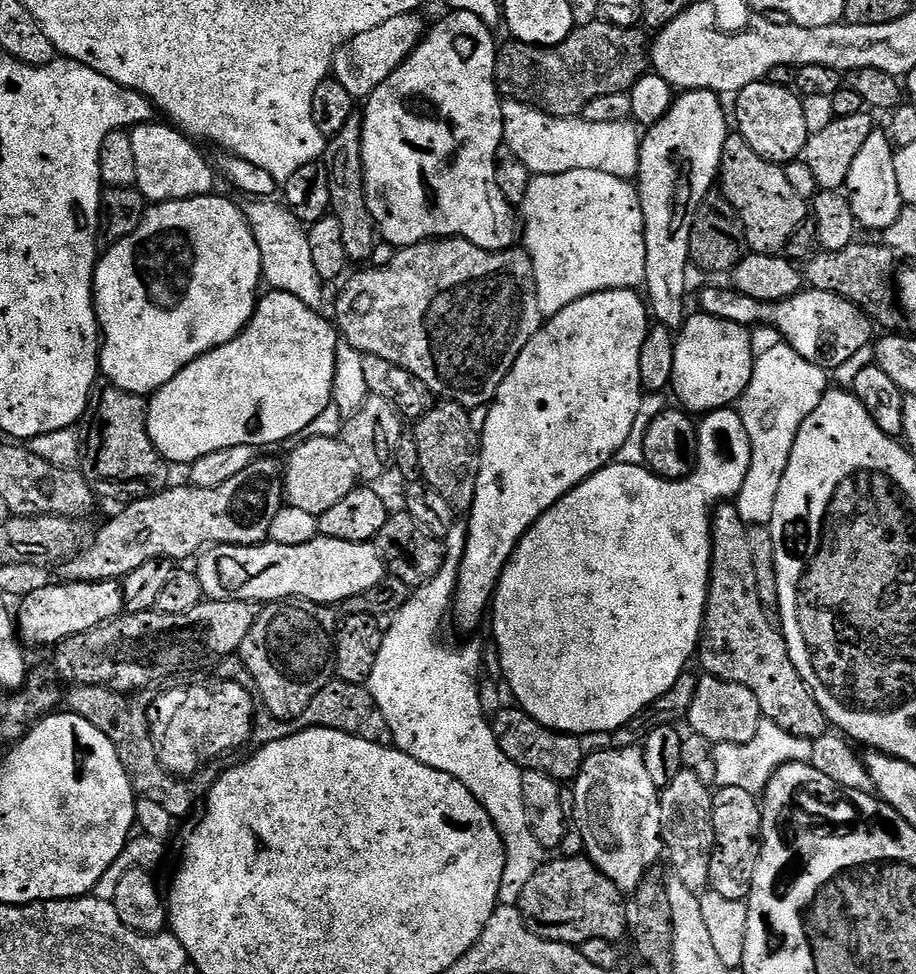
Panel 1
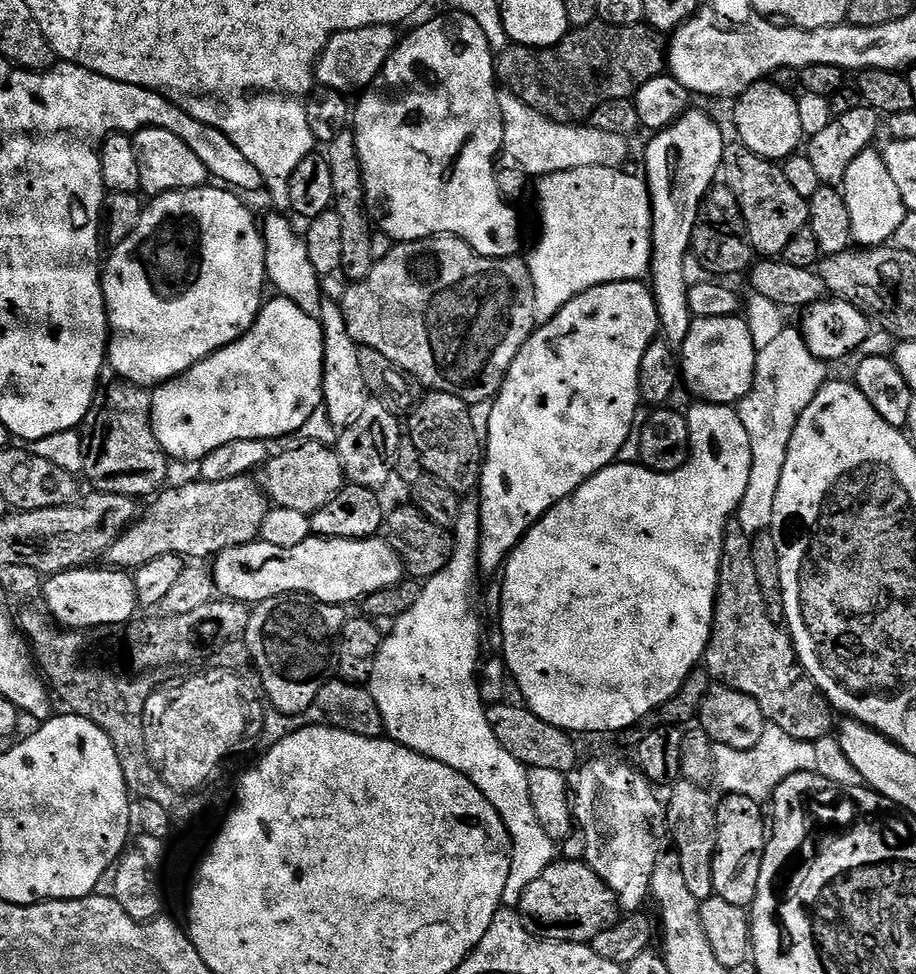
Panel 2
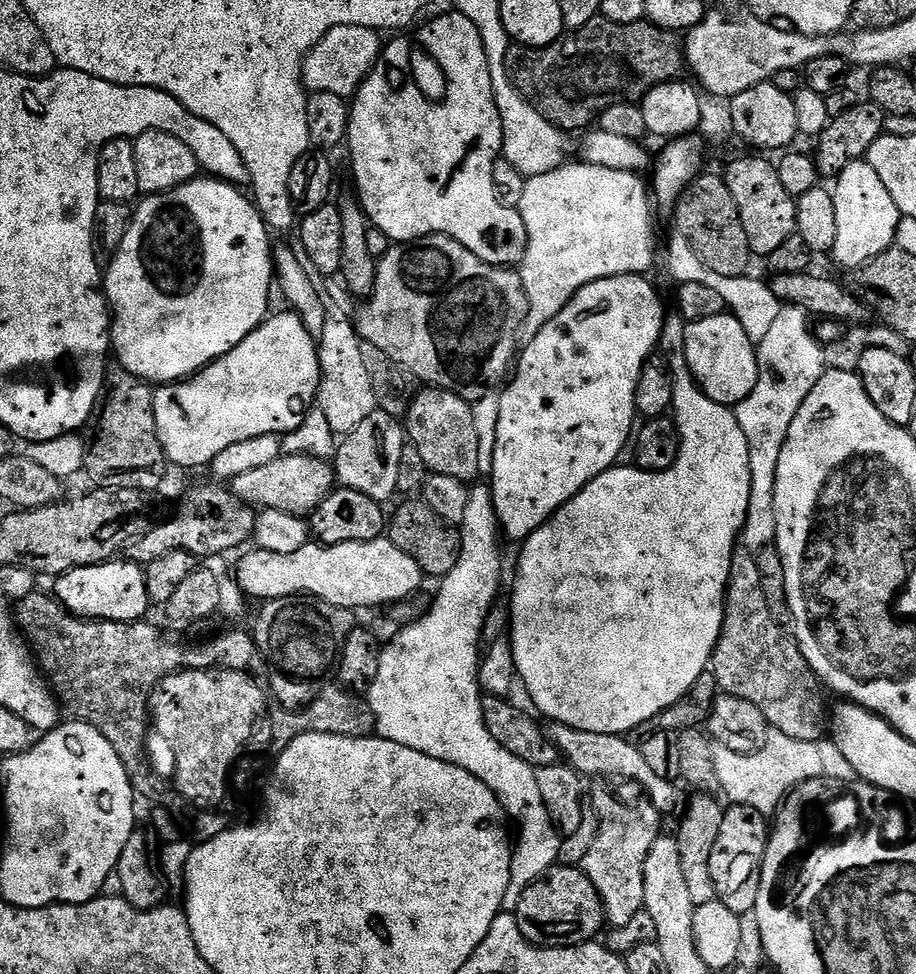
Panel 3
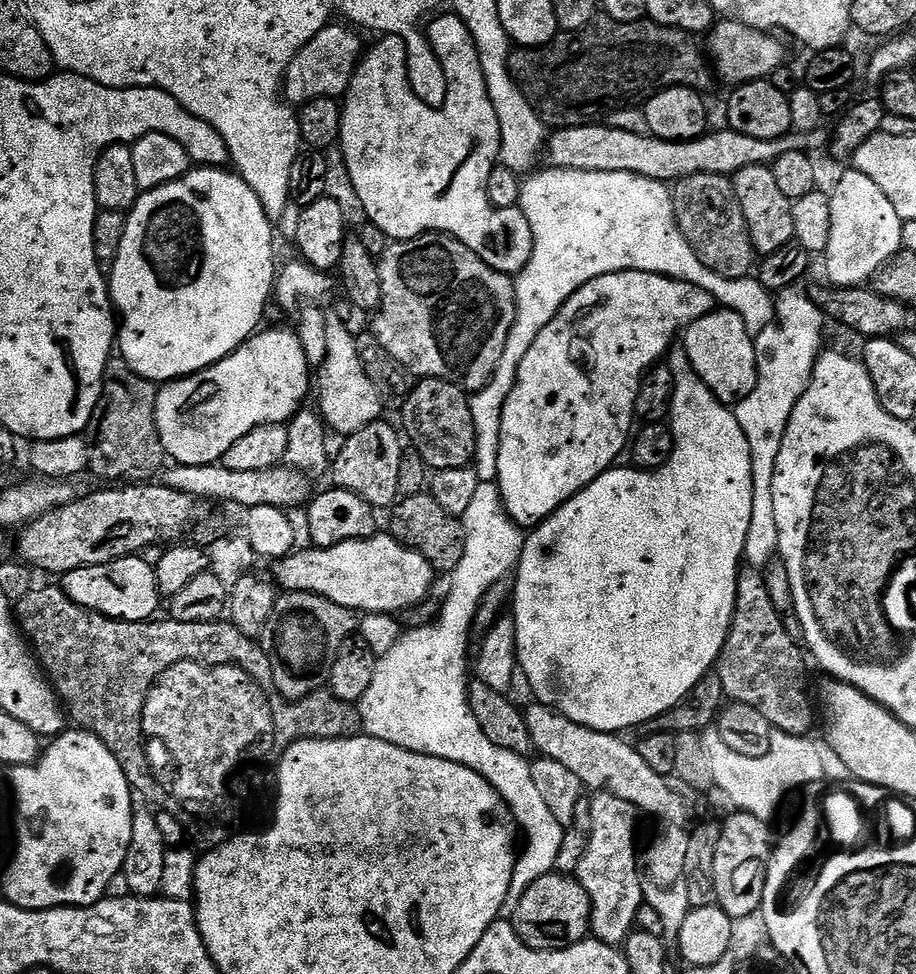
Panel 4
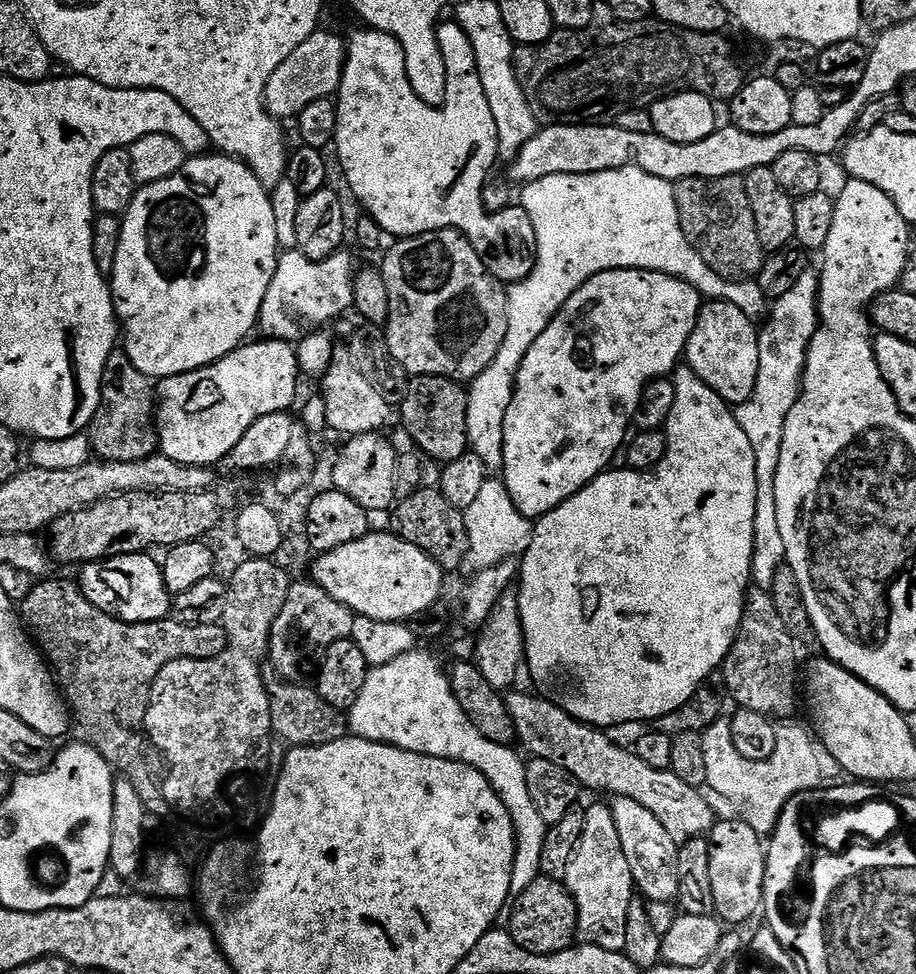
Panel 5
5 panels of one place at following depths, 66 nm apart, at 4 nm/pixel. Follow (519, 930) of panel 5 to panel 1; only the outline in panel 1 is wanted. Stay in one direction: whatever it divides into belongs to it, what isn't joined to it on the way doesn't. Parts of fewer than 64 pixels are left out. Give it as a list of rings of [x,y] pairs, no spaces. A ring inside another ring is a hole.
[[[583,855],[570,857],[568,859],[549,859],[530,878],[526,890],[522,894],[518,905],[520,912],[524,916],[524,921],[528,923],[528,929],[534,934],[538,934],[543,940],[561,940],[564,944],[581,946],[588,939],[606,939],[613,942],[620,942],[624,936],[624,924],[626,928],[626,904],[622,901],[622,893],[619,888],[615,888],[595,866],[592,861]]]

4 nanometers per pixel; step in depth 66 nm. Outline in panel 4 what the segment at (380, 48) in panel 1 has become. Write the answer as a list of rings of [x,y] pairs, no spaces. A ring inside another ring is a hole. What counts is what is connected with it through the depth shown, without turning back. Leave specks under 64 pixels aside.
[[[336,22],[329,23],[318,35],[310,38],[302,50],[298,50],[284,71],[282,96],[289,105],[303,106],[323,96],[340,98],[348,91],[349,82],[362,55],[362,47],[359,38],[353,33],[355,31],[351,27],[343,27],[339,28]]]

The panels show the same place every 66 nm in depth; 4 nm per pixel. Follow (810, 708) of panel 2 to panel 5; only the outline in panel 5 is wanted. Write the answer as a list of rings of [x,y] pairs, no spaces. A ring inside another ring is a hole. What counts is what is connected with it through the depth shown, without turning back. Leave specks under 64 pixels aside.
[[[755,586],[749,587],[748,595],[744,598],[740,629],[722,665],[723,691],[730,700],[732,695],[736,706],[754,710],[773,721],[784,722],[795,717],[792,715],[796,712],[796,700],[798,704],[796,648],[797,641],[793,640],[786,630],[786,625],[778,614],[778,606],[774,606],[771,591]]]

